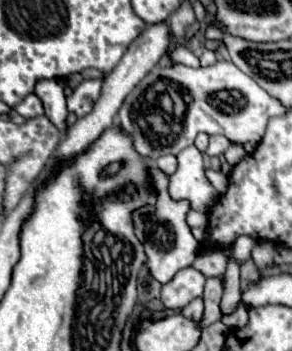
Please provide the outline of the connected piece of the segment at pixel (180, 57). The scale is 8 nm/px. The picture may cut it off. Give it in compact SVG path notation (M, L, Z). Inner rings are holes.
M172 42L169 46L171 49L171 58L175 63L180 63L192 68L199 68L200 61L187 47Z

